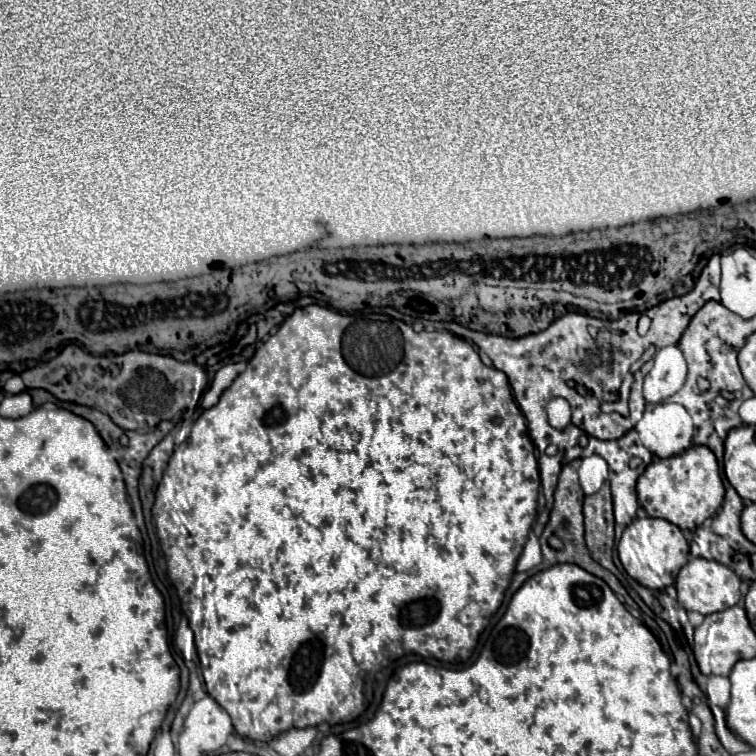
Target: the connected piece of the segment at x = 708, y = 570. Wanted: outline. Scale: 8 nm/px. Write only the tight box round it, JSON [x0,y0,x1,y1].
[676,557,740,615]

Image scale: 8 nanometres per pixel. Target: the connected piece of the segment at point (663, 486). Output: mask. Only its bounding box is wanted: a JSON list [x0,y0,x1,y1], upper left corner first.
[636,447,724,531]

